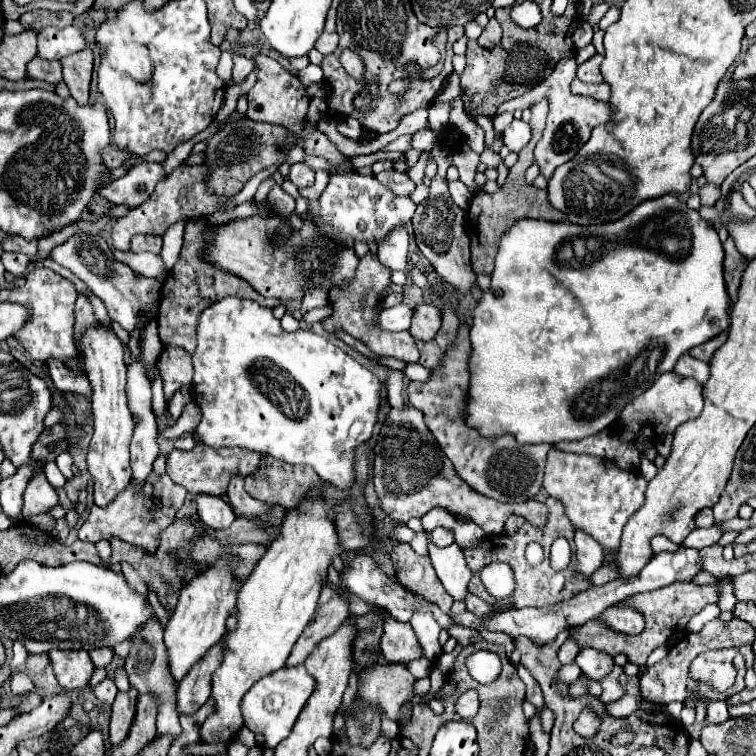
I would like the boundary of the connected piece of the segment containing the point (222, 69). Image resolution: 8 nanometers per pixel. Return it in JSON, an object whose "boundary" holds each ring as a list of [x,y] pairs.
{"boundary":[[[222,52],[220,64],[218,64],[218,76],[222,78],[225,84],[228,84],[232,78],[230,74],[232,74],[232,54],[230,52]]]}

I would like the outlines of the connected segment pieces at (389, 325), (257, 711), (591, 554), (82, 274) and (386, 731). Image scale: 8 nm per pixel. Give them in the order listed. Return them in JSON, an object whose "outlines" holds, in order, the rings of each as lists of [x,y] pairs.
{"outlines":[[[[398,304],[398,306],[386,308],[386,310],[382,310],[378,324],[384,330],[392,330],[392,332],[408,330],[408,326],[412,322],[412,310],[414,310],[414,306],[410,306],[410,304]]],[[[304,666],[296,668],[280,668],[268,676],[264,676],[260,682],[256,682],[244,696],[242,702],[242,714],[244,714],[244,726],[248,726],[256,734],[256,742],[262,748],[276,748],[292,730],[302,706],[314,692],[314,678],[306,672]]],[[[576,530],[574,542],[576,542],[576,558],[578,558],[578,562],[574,566],[574,574],[584,578],[586,582],[590,582],[592,574],[604,562],[604,548],[582,530]]],[[[86,232],[74,234],[64,244],[54,246],[50,250],[50,258],[68,268],[70,272],[74,272],[90,288],[90,292],[104,302],[112,322],[118,322],[128,332],[132,332],[138,322],[144,322],[144,314],[152,310],[156,300],[160,300],[160,282],[152,278],[138,280],[130,266],[116,262],[106,240],[100,236],[92,236]]],[[[382,718],[381,720],[381,735],[385,738],[392,740],[400,734],[398,724],[394,721]]]]}

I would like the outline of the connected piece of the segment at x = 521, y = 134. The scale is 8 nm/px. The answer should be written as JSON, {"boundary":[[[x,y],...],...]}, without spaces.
{"boundary":[[[514,120],[506,130],[504,130],[504,144],[512,150],[512,152],[520,152],[520,148],[524,144],[528,144],[530,140],[530,126],[522,120]]]}

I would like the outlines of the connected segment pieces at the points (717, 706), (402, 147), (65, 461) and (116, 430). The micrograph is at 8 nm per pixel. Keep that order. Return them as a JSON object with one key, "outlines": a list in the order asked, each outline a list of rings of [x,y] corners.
{"outlines":[[[[726,698],[724,700],[716,700],[714,704],[710,702],[708,706],[708,718],[706,718],[706,724],[710,722],[722,722],[722,720],[728,720],[728,706],[726,706]]],[[[406,134],[397,138],[394,142],[391,142],[387,146],[385,146],[381,151],[384,152],[401,152],[406,153],[412,146],[411,146],[411,134]]],[[[64,452],[64,454],[60,454],[58,458],[56,458],[56,464],[58,464],[58,468],[62,470],[62,474],[70,480],[74,474],[72,474],[72,456],[70,456],[70,452]]],[[[102,322],[96,328],[90,328],[82,342],[84,370],[94,388],[92,410],[94,410],[94,436],[88,450],[88,472],[94,480],[94,502],[96,506],[108,506],[132,480],[130,468],[130,438],[134,430],[134,420],[126,404],[126,364],[124,350],[118,336],[108,330]]]]}

